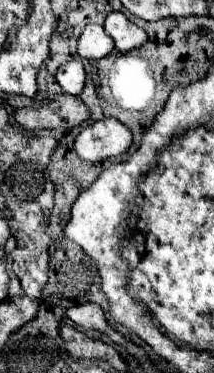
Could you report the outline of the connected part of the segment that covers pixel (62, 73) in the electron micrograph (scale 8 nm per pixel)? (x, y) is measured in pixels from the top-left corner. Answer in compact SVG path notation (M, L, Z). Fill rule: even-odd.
M69 61L63 63L57 69L57 83L61 85L61 89L69 95L79 95L83 85L85 85L85 69L81 65L81 61Z

